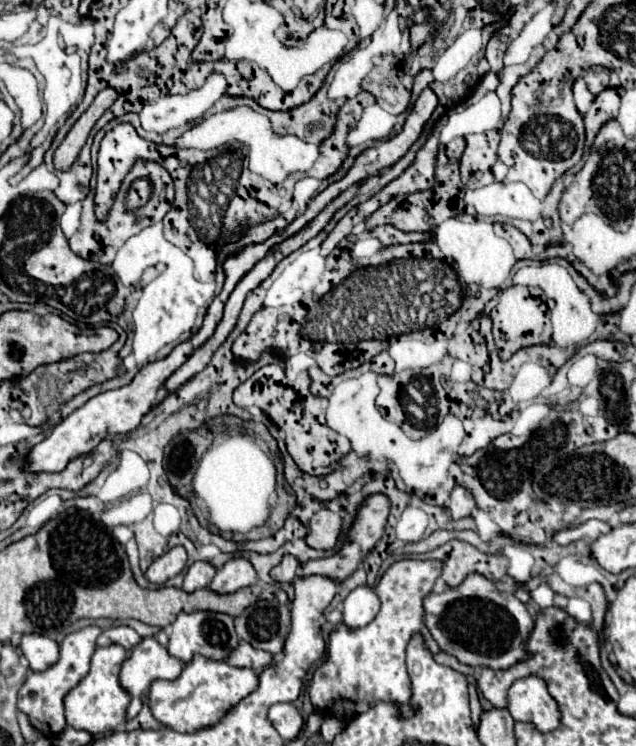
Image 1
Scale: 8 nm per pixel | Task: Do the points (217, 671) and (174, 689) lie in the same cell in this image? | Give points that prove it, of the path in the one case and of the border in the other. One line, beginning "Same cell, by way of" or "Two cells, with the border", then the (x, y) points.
Same cell, by way of (194, 676)

